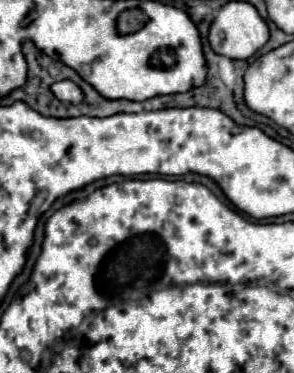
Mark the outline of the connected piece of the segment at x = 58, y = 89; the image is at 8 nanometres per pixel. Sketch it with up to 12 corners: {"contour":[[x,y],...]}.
{"contour":[[61,80],[51,86],[61,102],[79,104],[81,88],[71,80]]}

